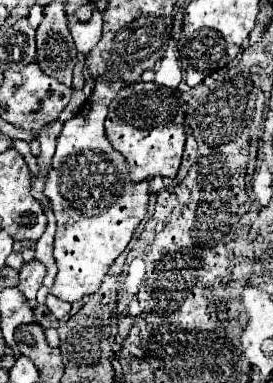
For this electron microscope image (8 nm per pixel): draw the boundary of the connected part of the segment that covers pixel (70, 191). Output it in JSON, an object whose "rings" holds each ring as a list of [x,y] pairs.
{"rings":[[[96,82],[92,96],[74,118],[64,122],[56,138],[56,154],[44,192],[58,222],[54,238],[58,274],[50,288],[50,294],[58,300],[78,302],[82,296],[96,292],[110,264],[124,252],[132,232],[146,214],[148,182],[132,182],[128,178],[126,160],[106,142],[104,134],[108,104],[122,86],[122,82]]]}

